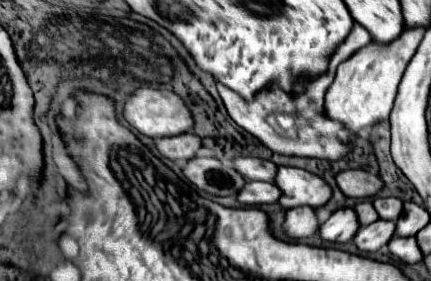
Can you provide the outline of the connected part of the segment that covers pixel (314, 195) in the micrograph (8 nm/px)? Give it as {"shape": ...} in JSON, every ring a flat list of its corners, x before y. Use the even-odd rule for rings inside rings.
{"shape":[[279,166,275,174,275,184,281,190,279,204,285,210,295,206,319,208,331,198,331,188,319,176,301,168]]}

